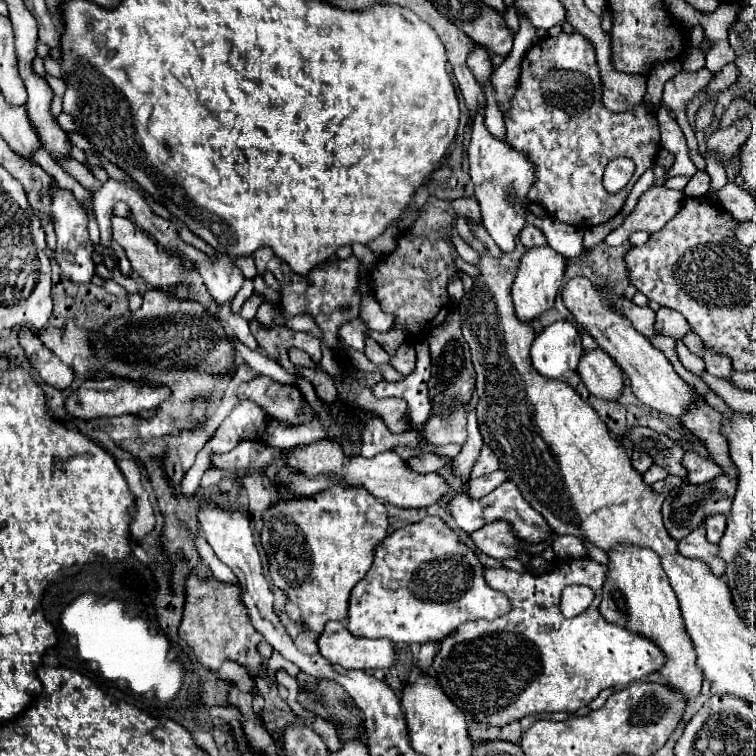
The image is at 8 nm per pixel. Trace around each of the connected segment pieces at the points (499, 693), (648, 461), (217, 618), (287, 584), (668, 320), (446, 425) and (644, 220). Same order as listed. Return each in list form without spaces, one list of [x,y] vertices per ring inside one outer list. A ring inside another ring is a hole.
[[[592,558],[556,560],[546,574],[532,574],[528,570],[514,572],[508,568],[486,568],[486,584],[494,590],[506,590],[512,610],[510,614],[496,620],[472,620],[470,624],[460,624],[460,632],[452,632],[448,640],[442,640],[440,650],[432,662],[432,670],[446,696],[450,696],[464,714],[472,714],[478,722],[504,726],[538,712],[578,710],[582,706],[588,706],[604,688],[628,686],[632,682],[638,682],[642,676],[660,670],[666,662],[666,656],[654,642],[620,624],[608,624],[604,616],[600,616],[598,606],[606,570],[606,564],[598,564]],[[570,584],[590,586],[596,598],[588,610],[568,620],[560,612],[560,594]]]
[[[632,452],[632,466],[640,472],[640,474],[644,474],[650,466],[652,466],[652,456],[648,456],[648,452]]]
[[[196,576],[188,578],[184,618],[178,634],[194,650],[198,662],[214,672],[226,658],[242,664],[244,668],[248,668],[250,674],[254,674],[258,666],[264,662],[264,658],[256,650],[262,636],[250,624],[244,602],[240,600],[240,588],[224,584],[216,578],[210,580],[200,580]]]
[[[334,484],[316,496],[304,500],[280,500],[264,514],[262,546],[270,562],[272,584],[288,594],[288,598],[302,610],[302,624],[320,634],[330,620],[344,620],[348,614],[348,600],[354,584],[368,572],[374,560],[374,548],[388,534],[388,510],[382,500],[372,498],[364,488],[344,488]]]
[[[660,308],[656,312],[656,330],[664,332],[664,336],[684,338],[684,334],[690,330],[690,326],[680,312],[670,310],[670,308]]]
[[[456,402],[450,416],[430,416],[424,426],[424,436],[434,446],[464,444],[466,442],[466,408]]]
[[[652,186],[638,200],[636,210],[624,220],[624,224],[610,232],[604,238],[606,246],[620,246],[628,240],[634,230],[658,232],[676,212],[680,212],[680,204],[684,202],[684,194],[678,190],[670,190],[666,186]]]

